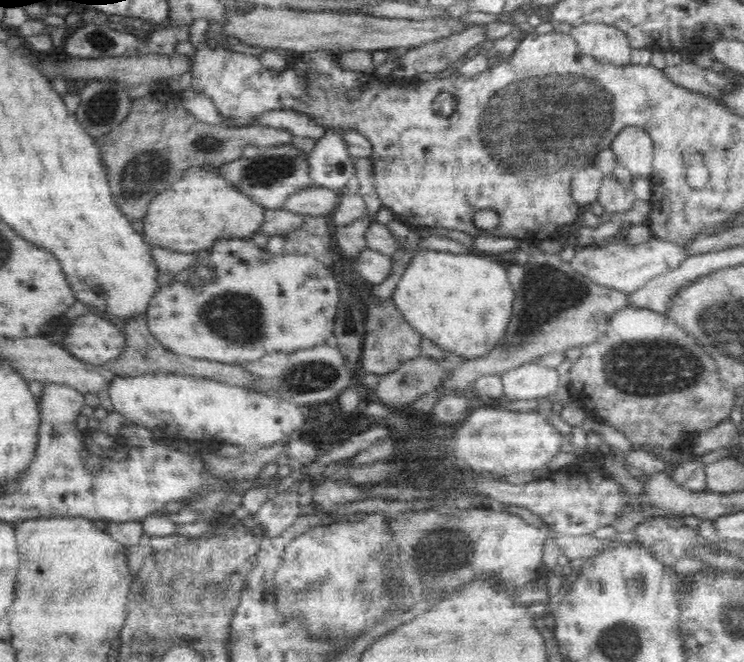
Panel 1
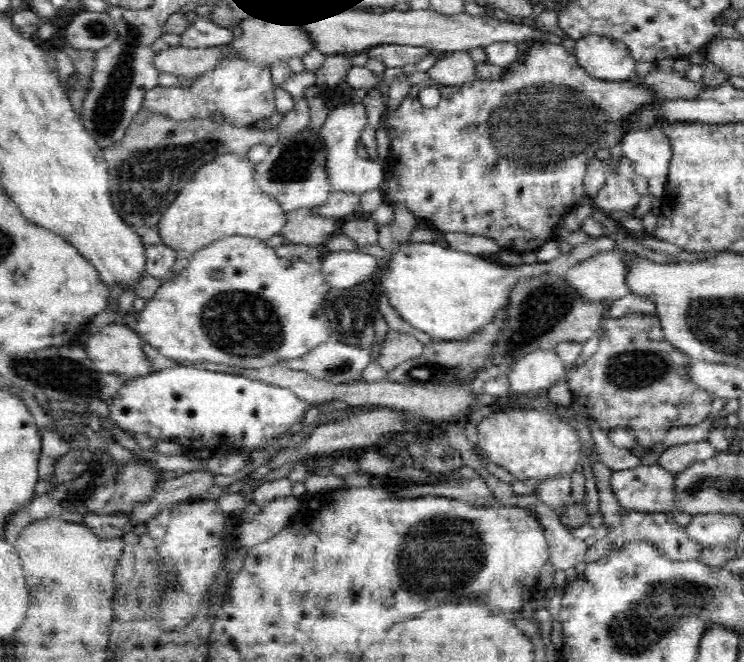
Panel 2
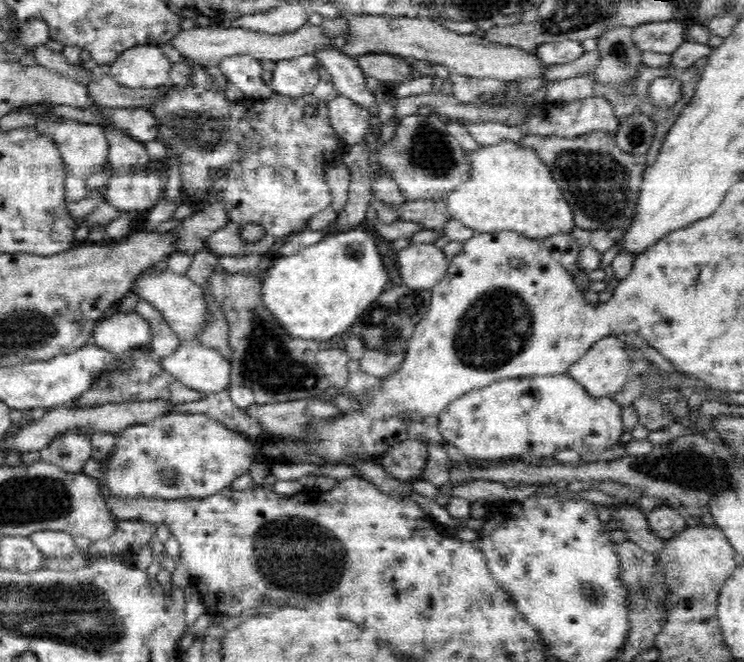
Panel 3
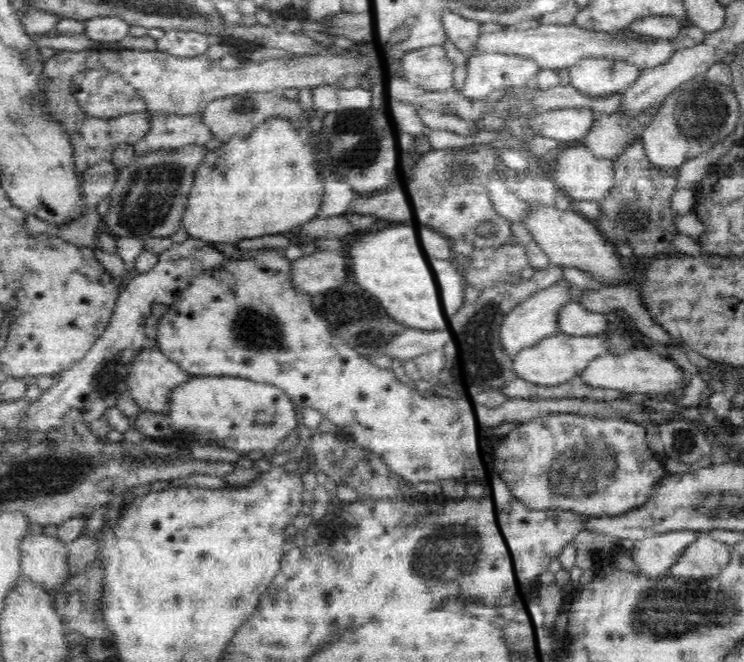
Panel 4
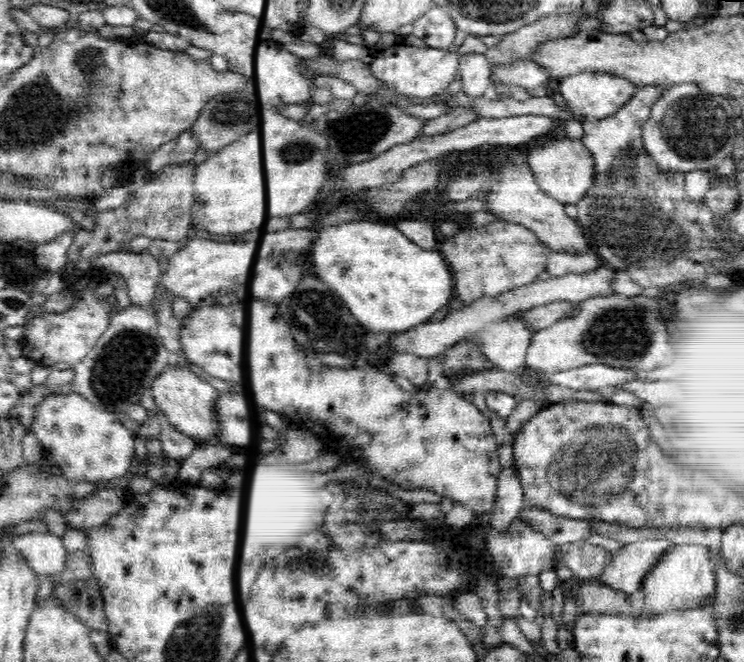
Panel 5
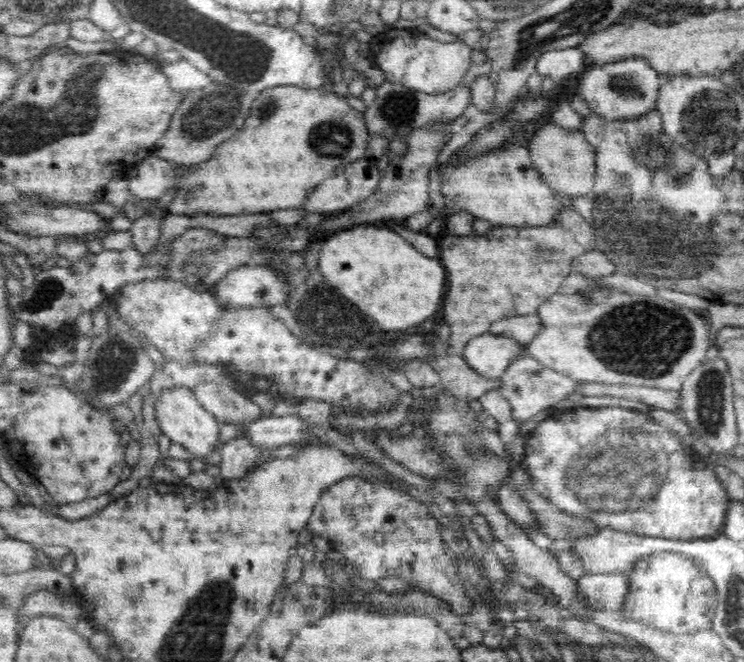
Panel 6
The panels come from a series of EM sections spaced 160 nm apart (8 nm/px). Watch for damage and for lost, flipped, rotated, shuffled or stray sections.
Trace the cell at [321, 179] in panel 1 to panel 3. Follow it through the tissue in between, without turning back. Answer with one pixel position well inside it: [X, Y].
[348, 81]

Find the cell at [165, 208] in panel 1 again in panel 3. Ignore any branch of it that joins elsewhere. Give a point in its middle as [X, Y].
[510, 189]

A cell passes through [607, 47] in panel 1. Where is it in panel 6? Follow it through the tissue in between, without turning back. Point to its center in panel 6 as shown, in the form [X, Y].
[625, 90]

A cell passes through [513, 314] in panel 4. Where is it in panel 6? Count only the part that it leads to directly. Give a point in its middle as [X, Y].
[489, 354]

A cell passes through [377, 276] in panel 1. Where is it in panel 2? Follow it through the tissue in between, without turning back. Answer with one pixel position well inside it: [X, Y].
[343, 269]

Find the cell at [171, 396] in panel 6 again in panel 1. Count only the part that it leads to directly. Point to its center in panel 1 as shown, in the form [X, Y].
[95, 340]

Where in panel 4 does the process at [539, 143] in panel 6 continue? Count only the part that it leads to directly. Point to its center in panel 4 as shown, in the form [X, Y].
[581, 176]

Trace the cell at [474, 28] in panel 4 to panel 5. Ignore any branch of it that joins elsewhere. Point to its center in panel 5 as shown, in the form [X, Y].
[476, 72]

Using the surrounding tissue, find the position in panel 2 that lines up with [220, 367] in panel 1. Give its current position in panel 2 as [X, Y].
[218, 362]

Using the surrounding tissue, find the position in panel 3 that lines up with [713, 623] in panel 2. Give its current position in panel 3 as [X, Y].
[30, 629]

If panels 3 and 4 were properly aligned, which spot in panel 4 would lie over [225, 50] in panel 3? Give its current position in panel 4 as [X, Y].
[508, 47]

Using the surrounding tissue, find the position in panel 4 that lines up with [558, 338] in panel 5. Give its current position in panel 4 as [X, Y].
[558, 344]

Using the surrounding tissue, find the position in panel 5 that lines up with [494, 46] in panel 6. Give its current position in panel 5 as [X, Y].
[486, 55]

